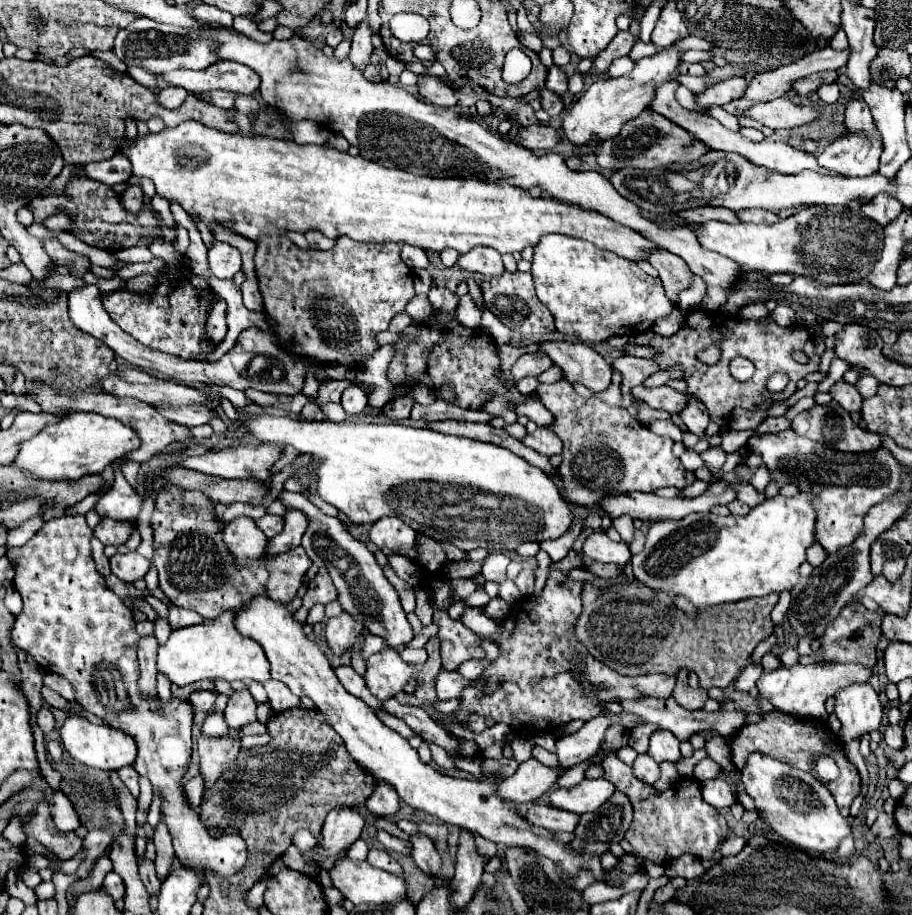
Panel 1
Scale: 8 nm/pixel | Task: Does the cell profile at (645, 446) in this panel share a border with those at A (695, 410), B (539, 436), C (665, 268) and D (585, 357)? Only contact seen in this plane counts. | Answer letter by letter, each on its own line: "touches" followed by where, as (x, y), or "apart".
A: apart
B: touches (558, 436)
C: apart
D: touches (567, 380)

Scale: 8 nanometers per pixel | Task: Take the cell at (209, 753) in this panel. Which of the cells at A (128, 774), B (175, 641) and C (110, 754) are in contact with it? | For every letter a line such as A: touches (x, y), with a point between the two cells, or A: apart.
A: apart
B: apart
C: apart

